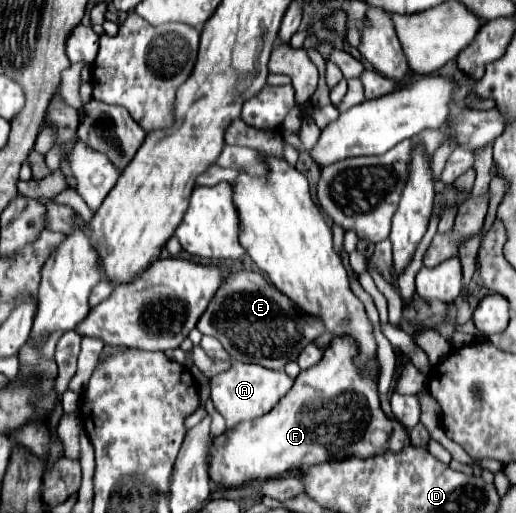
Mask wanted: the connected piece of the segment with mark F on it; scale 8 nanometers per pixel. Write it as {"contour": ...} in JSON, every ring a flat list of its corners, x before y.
{"contour":[[335,337,325,349,323,359,315,367,301,371,291,391,267,415,251,421,247,431,239,423,239,427,219,435,211,447,211,481,237,487,243,481,277,477,301,465,405,447,409,437,403,433,401,423,391,421,379,405,379,361,373,359,365,369,359,369,355,363,357,355,359,345,355,339]]}

